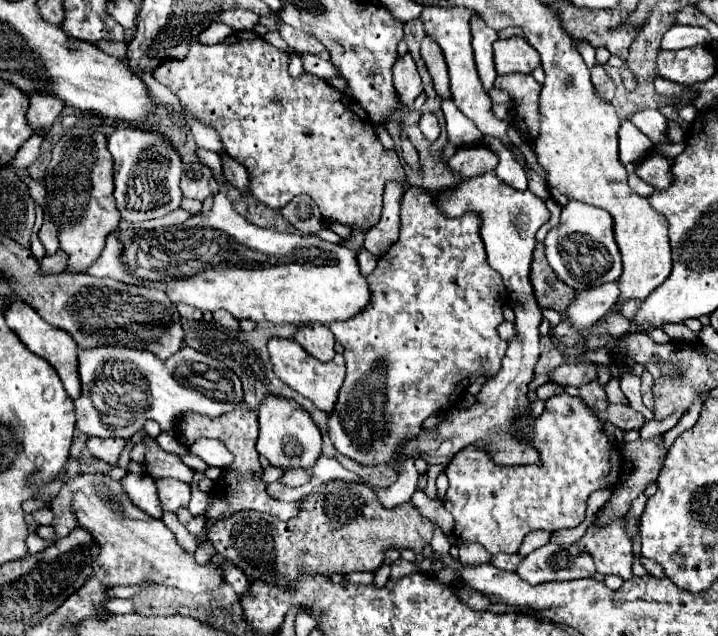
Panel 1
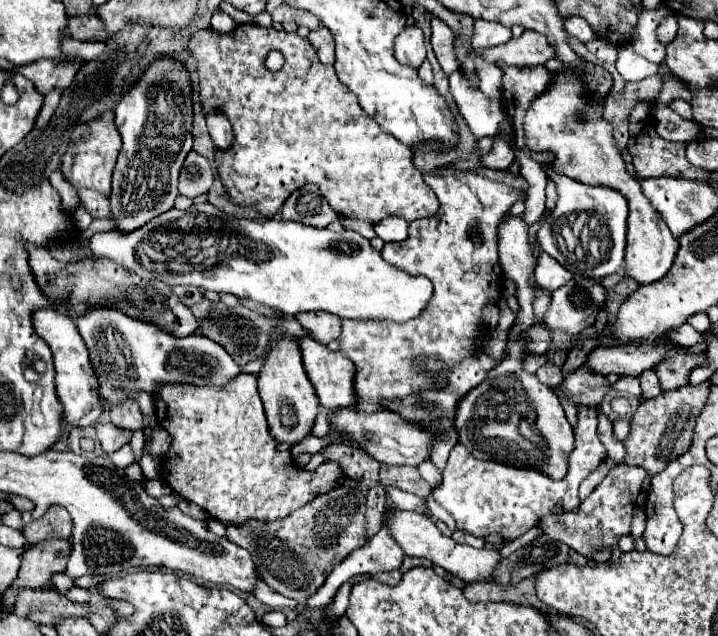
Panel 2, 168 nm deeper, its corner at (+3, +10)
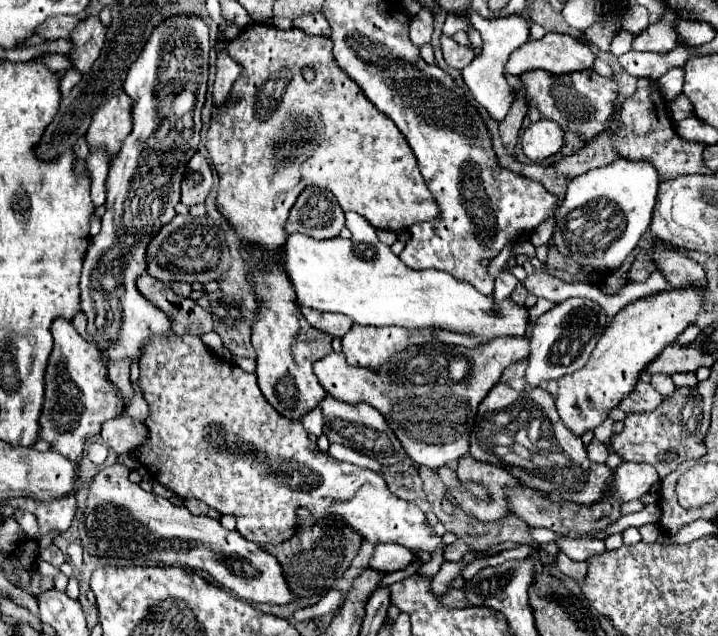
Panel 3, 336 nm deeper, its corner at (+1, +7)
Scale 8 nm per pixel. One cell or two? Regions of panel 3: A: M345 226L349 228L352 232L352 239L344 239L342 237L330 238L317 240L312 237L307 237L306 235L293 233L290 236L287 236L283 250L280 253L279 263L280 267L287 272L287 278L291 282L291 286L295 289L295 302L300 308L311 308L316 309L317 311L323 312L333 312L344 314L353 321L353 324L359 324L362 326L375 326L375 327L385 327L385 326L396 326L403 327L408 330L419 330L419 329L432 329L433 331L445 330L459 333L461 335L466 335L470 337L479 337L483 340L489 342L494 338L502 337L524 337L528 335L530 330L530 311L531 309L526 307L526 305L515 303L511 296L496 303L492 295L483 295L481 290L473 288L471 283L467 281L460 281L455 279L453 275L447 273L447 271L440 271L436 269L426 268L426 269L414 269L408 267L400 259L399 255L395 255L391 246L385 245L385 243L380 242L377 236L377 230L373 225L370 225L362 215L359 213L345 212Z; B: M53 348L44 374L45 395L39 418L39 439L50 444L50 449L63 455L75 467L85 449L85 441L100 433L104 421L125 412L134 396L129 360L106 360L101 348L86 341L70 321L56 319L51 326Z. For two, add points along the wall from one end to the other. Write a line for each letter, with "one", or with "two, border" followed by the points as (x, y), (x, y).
A: one
B: two, border (106, 360), (106, 371), (109, 380), (117, 389), (118, 395), (123, 400), (125, 406)

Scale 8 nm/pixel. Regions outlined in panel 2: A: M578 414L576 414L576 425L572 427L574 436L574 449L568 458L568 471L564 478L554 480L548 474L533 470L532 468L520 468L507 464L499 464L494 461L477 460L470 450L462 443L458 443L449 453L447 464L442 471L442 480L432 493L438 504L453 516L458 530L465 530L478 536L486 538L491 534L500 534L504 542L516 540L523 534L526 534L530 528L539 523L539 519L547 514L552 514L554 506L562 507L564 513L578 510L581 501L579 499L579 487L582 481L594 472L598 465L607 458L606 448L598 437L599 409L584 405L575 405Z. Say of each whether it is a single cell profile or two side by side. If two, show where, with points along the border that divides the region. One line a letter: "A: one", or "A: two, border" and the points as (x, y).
A: one

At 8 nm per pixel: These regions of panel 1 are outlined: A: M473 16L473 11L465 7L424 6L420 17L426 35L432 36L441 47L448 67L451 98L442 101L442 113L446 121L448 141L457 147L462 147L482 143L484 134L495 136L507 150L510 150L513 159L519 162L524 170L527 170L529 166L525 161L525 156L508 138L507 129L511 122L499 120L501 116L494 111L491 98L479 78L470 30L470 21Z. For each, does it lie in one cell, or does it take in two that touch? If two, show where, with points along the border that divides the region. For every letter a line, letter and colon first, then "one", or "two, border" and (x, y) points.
A: two, border (451, 98), (476, 127), (484, 133)

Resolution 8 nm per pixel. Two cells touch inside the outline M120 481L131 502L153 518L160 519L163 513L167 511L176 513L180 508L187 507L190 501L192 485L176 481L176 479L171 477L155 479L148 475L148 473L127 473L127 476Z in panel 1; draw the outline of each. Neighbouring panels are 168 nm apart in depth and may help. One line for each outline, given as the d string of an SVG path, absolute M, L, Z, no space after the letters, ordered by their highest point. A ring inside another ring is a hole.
M127 473L127 476L120 481L135 506L153 518L160 519L163 516L164 511L159 501L157 479L152 478L148 473Z
M166 477L157 479L157 488L159 501L164 512L176 513L180 508L187 507L189 504L192 485Z

